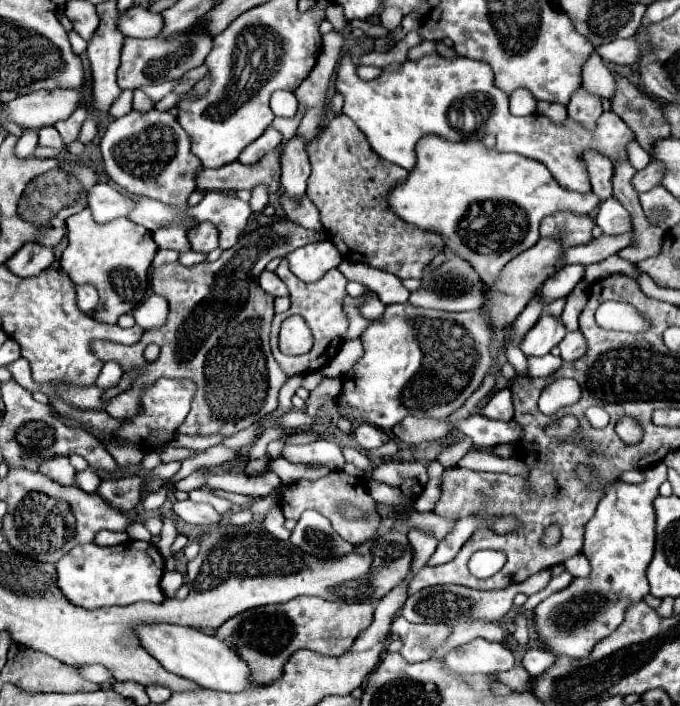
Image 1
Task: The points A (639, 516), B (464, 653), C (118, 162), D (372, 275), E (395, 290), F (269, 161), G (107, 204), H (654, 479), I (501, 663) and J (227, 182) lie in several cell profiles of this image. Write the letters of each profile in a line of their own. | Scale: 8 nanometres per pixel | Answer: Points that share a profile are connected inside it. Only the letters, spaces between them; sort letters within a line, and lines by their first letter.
A H
B I
C
D E
F J
G

